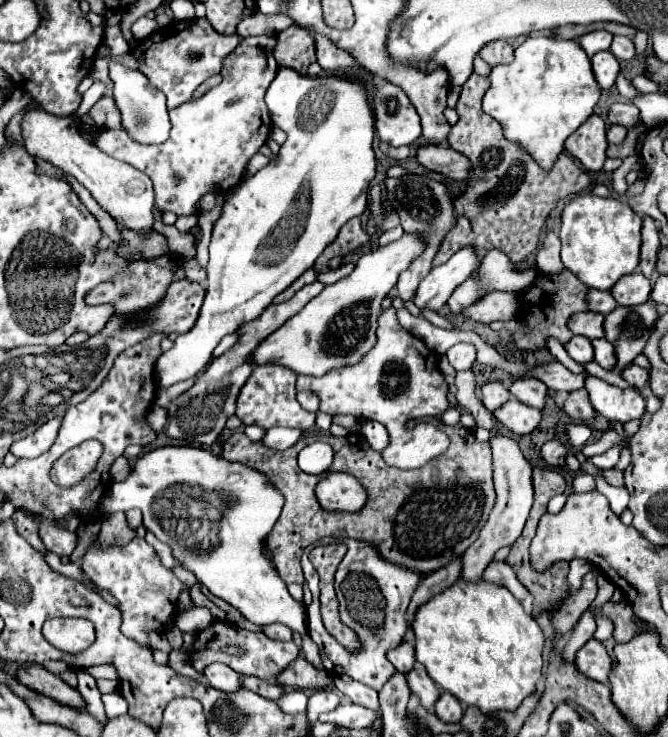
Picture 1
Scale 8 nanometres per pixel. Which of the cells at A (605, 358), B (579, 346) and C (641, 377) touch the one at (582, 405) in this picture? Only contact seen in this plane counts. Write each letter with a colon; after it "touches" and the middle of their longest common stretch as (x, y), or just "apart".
A: apart
B: apart
C: apart

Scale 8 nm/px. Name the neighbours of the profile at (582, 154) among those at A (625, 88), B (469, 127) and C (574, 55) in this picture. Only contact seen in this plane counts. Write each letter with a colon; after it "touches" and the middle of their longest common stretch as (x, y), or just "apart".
A: apart
B: touches (570, 154)
C: touches (576, 130)

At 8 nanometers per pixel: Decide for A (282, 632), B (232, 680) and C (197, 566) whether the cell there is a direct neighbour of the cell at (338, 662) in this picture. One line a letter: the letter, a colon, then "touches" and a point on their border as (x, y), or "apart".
A: apart
B: apart
C: touches (306, 620)

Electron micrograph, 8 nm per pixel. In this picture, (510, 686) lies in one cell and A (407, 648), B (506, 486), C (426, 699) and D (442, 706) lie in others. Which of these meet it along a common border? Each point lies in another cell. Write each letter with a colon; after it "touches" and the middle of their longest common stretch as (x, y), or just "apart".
A: touches (414, 648)
B: touches (470, 581)
C: touches (428, 674)
D: touches (454, 697)

